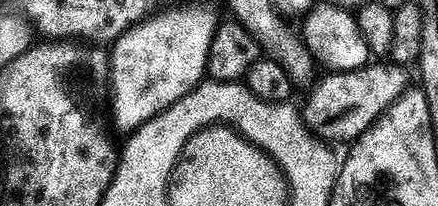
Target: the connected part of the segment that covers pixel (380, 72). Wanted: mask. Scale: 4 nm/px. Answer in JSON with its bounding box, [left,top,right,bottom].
[304,62,411,142]

